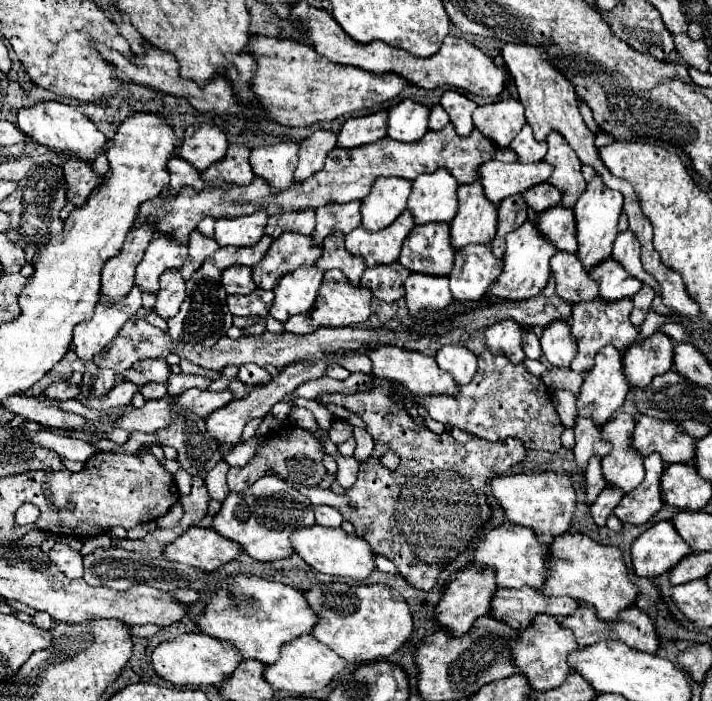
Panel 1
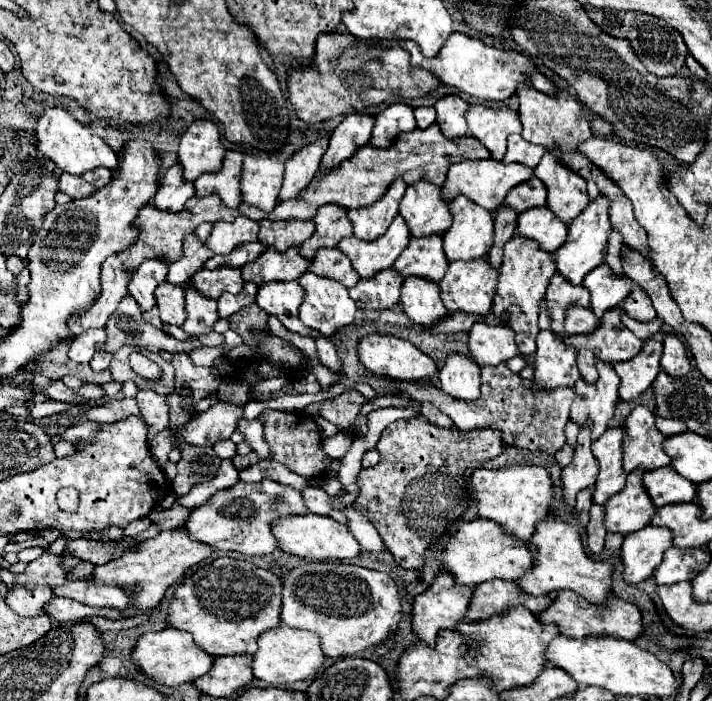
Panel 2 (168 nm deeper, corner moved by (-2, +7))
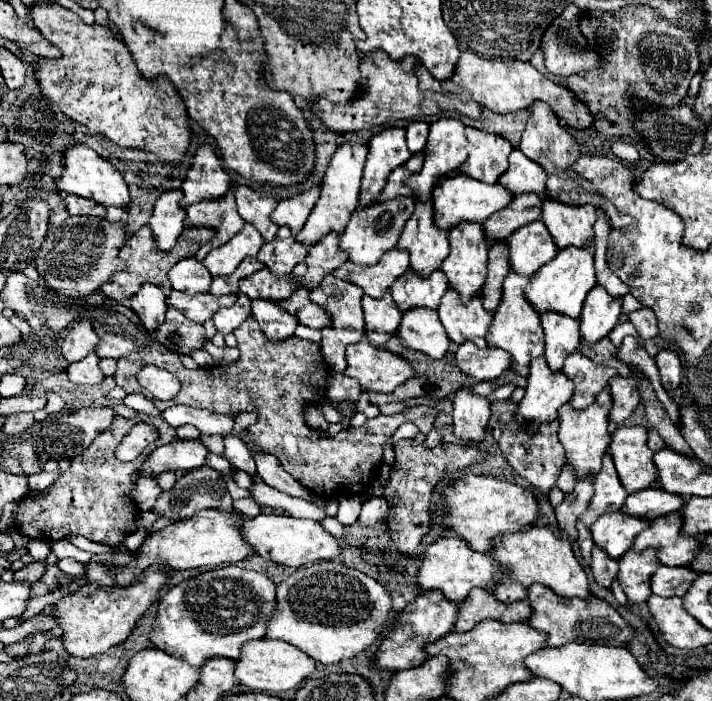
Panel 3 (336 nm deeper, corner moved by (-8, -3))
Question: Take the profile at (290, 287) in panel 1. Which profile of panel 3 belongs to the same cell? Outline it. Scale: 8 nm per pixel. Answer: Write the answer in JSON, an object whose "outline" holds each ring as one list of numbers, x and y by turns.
{"outline":[[254,299,252,317,258,321,260,331,274,343,280,343,282,339,292,337,294,329,298,327,298,321,294,319,294,315,280,309,280,305,276,301]]}

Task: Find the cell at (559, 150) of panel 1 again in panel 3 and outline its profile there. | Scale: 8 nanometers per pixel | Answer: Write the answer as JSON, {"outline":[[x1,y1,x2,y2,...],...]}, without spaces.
{"outline":[[544,199,542,205,542,223,548,227,554,245,558,249,566,249,568,245,572,247,586,247,592,243,594,239,594,221,596,221,596,209,592,205,584,205,584,207,570,207,552,199]]}

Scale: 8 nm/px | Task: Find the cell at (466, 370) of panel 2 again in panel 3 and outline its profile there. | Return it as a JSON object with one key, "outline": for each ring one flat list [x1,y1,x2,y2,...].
{"outline":[[458,389,454,395,454,435,462,441,484,441,486,423,490,419,490,403,486,397,474,395,468,389]]}

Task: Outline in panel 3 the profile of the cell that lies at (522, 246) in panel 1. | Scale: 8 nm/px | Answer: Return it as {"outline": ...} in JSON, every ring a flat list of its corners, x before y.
{"outline":[[514,271,508,273,508,277,504,279,504,295,502,295,500,307,494,313,494,319,490,323,490,331,486,333,488,347,500,347,500,349,508,351,508,355,512,359,510,369,514,373,522,375,522,377,528,377,530,361,544,353,544,333,542,333,542,327,540,327,540,315,522,297,522,291,528,285,528,279,530,277,520,277]]}

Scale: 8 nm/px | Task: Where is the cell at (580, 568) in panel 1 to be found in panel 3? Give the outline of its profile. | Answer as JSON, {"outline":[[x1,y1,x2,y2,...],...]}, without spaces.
{"outline":[[530,527,526,531,518,531,518,535,502,535,498,543,494,543,494,559,504,569,504,577,500,579,498,587,494,587,492,595,502,601,502,603,512,603,512,601,524,601,526,599,526,589,532,583,542,583,550,589,554,589,558,595,566,597,588,597,588,579,584,569,580,567,578,559,572,553,572,547,566,539,556,537,550,529,538,529]]}

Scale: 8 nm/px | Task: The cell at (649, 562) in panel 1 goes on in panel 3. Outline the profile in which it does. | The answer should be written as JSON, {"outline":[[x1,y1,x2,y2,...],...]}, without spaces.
{"outline":[[626,551,622,559,618,559,620,571,618,571,618,583,624,589,626,597,632,603,642,603,646,601,652,591,650,591,650,577,652,573,660,567,654,551]]}

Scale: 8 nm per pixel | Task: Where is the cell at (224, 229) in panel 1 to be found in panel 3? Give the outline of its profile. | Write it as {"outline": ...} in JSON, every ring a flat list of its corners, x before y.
{"outline":[[246,223,244,229,234,235,228,243,210,251,202,263,212,277,230,275,244,257,256,257,262,245,262,235,256,231,256,227,250,227,250,223]]}

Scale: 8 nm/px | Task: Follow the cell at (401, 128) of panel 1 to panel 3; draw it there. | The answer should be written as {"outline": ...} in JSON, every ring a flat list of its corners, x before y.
{"outline":[[384,129,374,135,368,143,368,159,364,165,362,187,360,187,360,207,372,205,382,193,390,171,406,163,412,155,406,147,404,129]]}

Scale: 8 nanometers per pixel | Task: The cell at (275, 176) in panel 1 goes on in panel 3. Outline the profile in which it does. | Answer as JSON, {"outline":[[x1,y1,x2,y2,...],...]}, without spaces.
{"outline":[[240,185,236,189,236,205,238,205,238,215,246,223,254,225,262,233,264,241,272,241,276,237,278,227,270,221,270,213,278,203,272,197,266,197,260,191]]}

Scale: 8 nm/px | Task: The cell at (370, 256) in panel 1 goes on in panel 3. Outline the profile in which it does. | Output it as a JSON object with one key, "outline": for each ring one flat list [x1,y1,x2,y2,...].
{"outline":[[392,249,386,255,382,255,380,263,376,263,374,267,362,267,352,261,346,261,340,269,334,271,334,275,338,279,358,285,360,289,364,289,366,295,378,299,406,271,408,271,408,251]]}

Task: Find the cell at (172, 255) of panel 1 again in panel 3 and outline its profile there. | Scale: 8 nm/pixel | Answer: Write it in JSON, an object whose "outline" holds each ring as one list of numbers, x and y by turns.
{"outline":[[144,285,130,301,132,301,130,309,134,309,134,313,140,317,148,333,156,331,156,327,162,325,168,307,166,307,166,297,158,287]]}

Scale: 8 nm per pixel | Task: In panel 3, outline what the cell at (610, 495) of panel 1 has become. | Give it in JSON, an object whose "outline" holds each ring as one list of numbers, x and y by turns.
{"outline":[[594,549,592,551,592,575,594,575,594,581,600,587,610,589,612,581,616,579,616,573,618,573,618,563,614,559,608,559,606,553,602,553,602,549]]}

